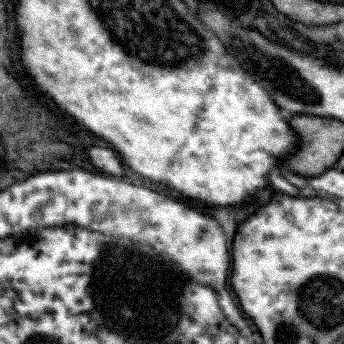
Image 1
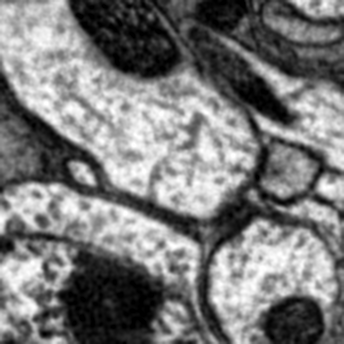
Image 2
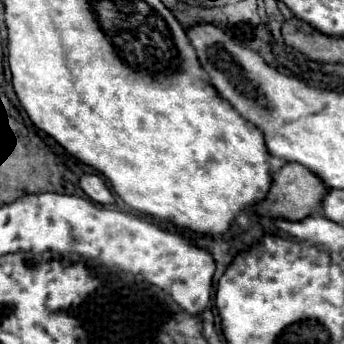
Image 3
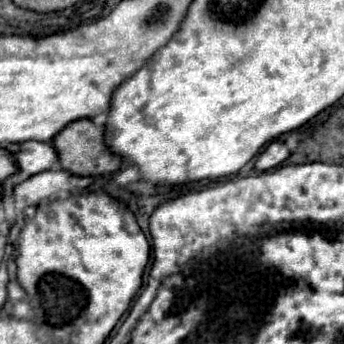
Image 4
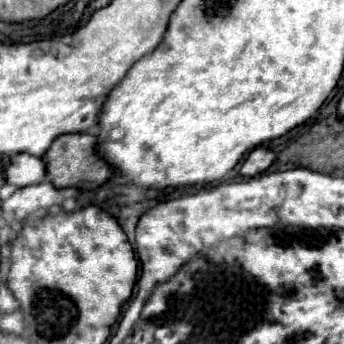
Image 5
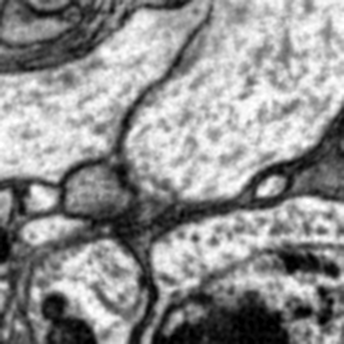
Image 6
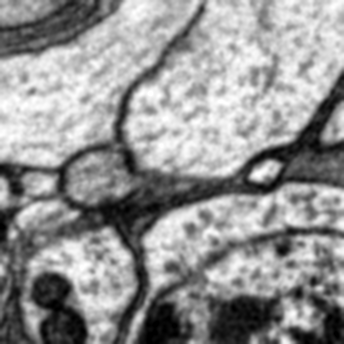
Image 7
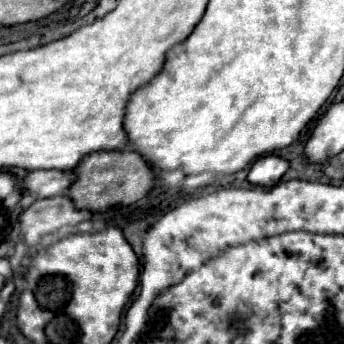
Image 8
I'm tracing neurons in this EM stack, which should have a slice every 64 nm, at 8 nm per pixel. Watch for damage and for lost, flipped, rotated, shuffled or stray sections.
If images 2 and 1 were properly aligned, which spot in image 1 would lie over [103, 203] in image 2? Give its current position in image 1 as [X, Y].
[123, 188]

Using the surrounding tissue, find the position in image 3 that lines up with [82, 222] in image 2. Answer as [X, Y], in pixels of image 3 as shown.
[97, 238]

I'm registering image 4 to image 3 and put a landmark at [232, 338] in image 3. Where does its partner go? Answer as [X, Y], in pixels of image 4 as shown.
[127, 295]

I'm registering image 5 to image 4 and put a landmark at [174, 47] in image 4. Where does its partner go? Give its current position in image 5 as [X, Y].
[155, 58]

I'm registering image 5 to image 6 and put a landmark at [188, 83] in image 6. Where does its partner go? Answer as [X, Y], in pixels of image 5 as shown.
[176, 57]

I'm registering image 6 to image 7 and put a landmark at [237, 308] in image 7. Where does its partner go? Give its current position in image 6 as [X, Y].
[244, 323]

